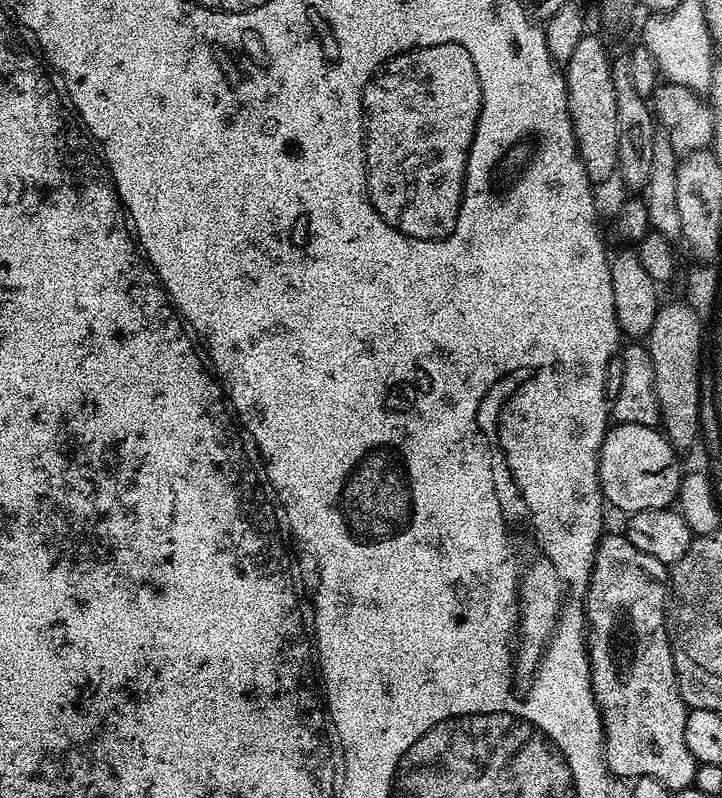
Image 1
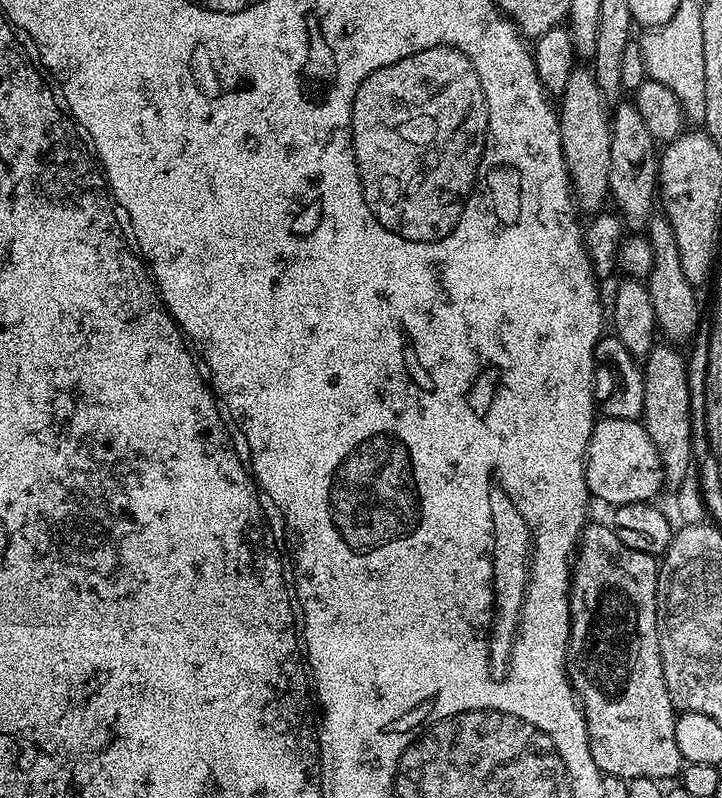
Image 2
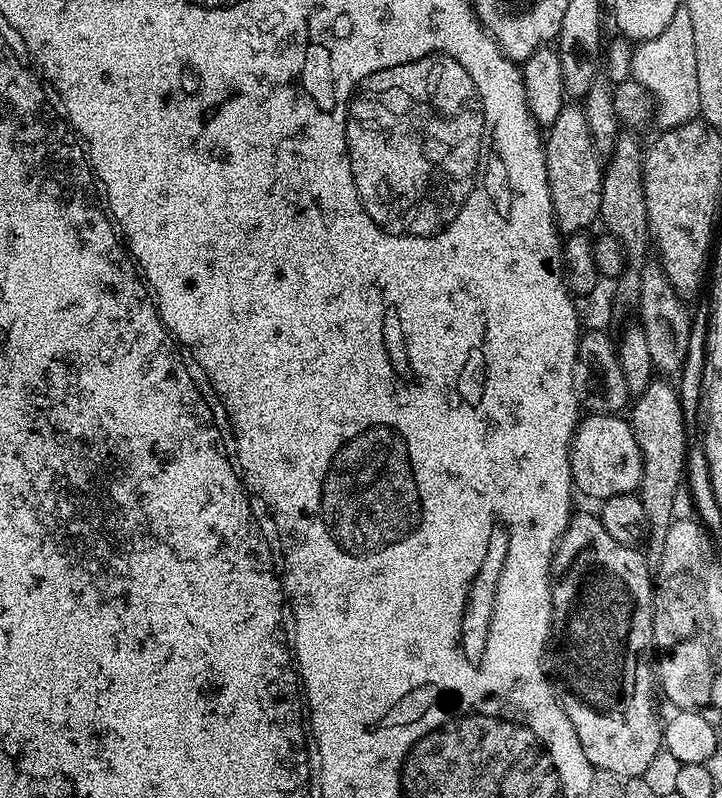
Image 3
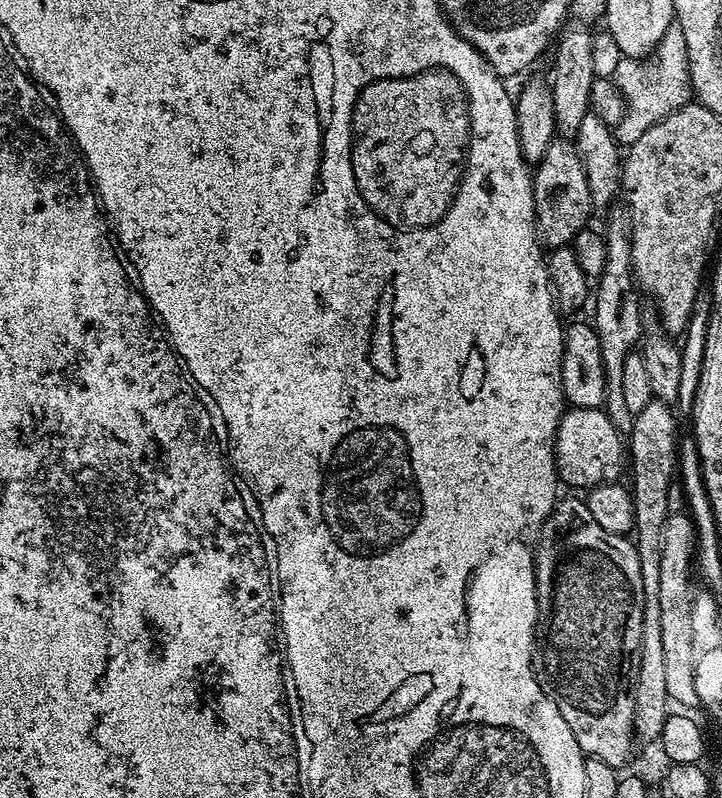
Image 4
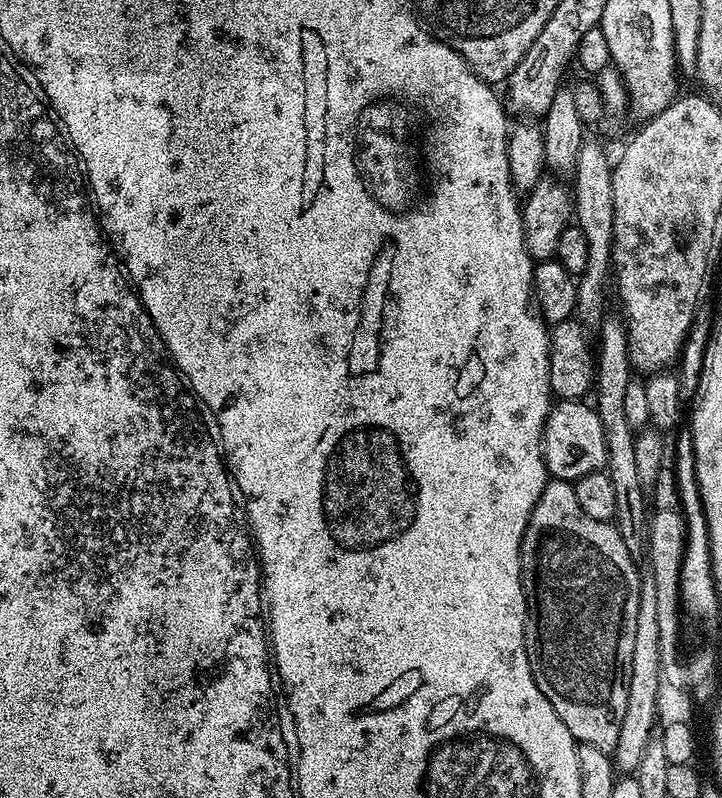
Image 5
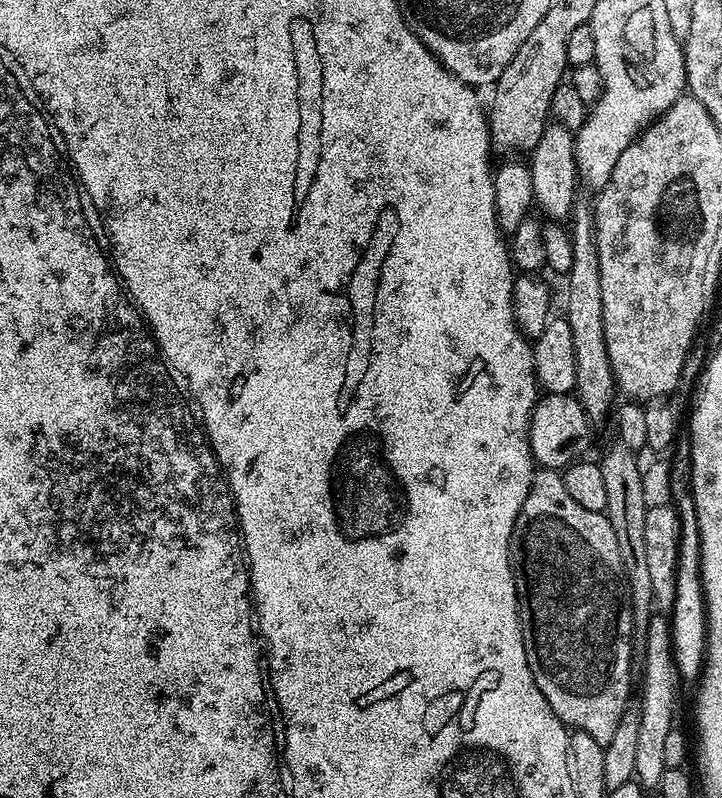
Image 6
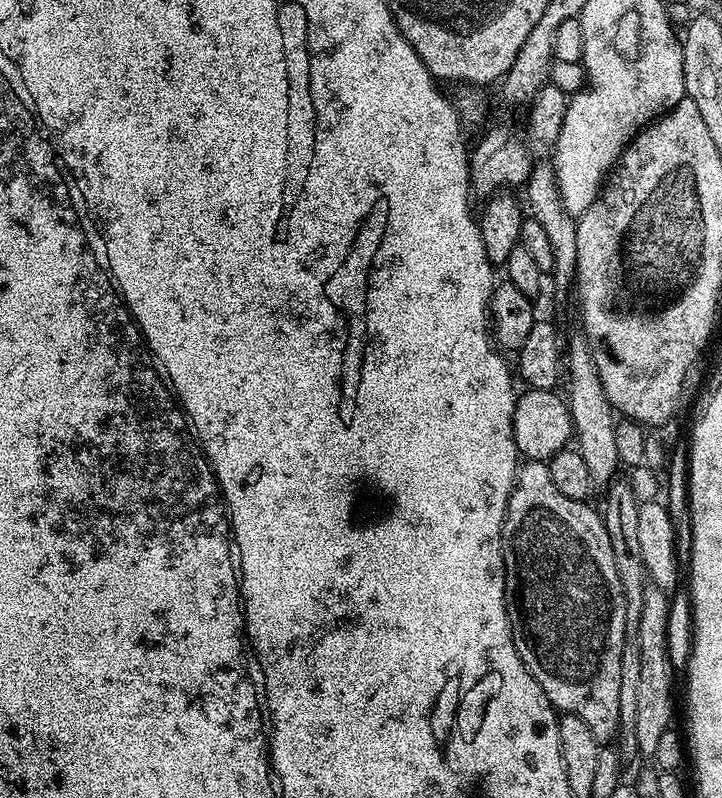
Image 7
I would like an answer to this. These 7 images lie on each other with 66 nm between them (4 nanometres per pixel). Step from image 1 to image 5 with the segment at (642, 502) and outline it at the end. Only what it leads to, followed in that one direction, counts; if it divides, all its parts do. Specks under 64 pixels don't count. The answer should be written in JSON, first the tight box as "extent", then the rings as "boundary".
{"extent":[544,399,607,482],"boundary":[[[557,399],[551,412],[549,412],[544,423],[544,465],[548,468],[549,477],[558,480],[574,482],[591,472],[599,472],[607,465],[606,436],[603,434],[602,422],[599,414],[591,403],[584,400],[562,400]]]}

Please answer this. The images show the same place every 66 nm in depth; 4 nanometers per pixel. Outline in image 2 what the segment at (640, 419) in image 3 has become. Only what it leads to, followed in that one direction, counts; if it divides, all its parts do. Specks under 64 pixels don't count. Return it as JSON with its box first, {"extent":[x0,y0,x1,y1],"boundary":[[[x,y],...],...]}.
{"extent":[642,342,693,490],"boundary":[[[668,342],[657,343],[652,353],[643,361],[644,370],[644,411],[642,423],[650,442],[660,455],[664,467],[664,488],[675,490],[689,479],[688,467],[693,467],[691,446],[691,392],[688,385],[688,361]]]}

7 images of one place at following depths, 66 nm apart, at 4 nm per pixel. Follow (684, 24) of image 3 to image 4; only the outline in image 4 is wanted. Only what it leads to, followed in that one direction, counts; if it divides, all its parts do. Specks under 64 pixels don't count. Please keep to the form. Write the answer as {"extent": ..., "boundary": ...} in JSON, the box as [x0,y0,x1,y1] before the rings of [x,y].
{"extent":[612,23,693,148],"boundary":[[[672,23],[656,44],[652,55],[647,58],[622,56],[618,68],[612,77],[617,91],[625,99],[625,114],[615,125],[616,142],[627,148],[638,142],[646,130],[658,121],[664,120],[671,113],[688,104],[693,97],[689,70],[688,48],[682,28]]]}

